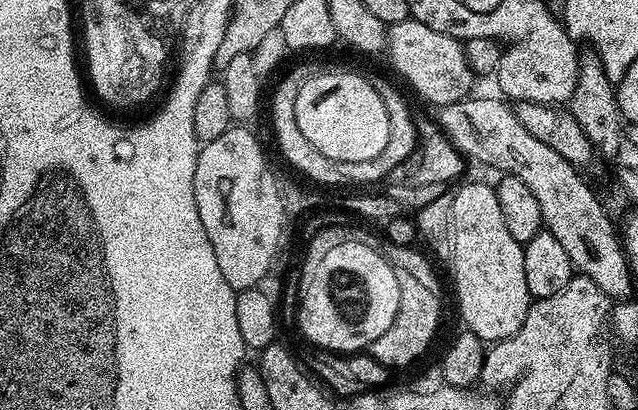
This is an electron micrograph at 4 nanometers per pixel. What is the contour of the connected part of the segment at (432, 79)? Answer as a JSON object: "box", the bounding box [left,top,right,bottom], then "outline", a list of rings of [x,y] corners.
{"box":[386,19,473,106],"outline":[[[408,19],[397,22],[387,29],[386,55],[391,55],[391,64],[411,83],[411,88],[423,100],[428,100],[434,106],[456,104],[459,100],[468,99],[472,91],[473,73],[471,62],[467,59],[466,47],[455,37],[441,34],[441,30],[433,30],[433,26],[425,26],[425,22]]]}

